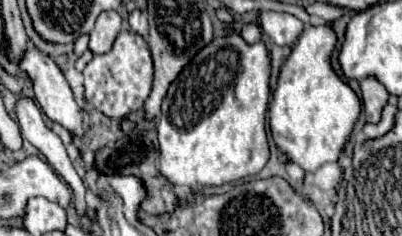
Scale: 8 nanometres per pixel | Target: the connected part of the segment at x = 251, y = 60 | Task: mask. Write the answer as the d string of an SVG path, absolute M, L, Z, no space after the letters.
M233 32L225 38L215 38L207 44L189 66L181 70L161 106L161 120L157 124L159 136L159 172L171 184L185 186L221 186L259 174L269 160L269 144L265 132L265 112L269 104L269 76L271 62L263 42L247 46L245 40Z

